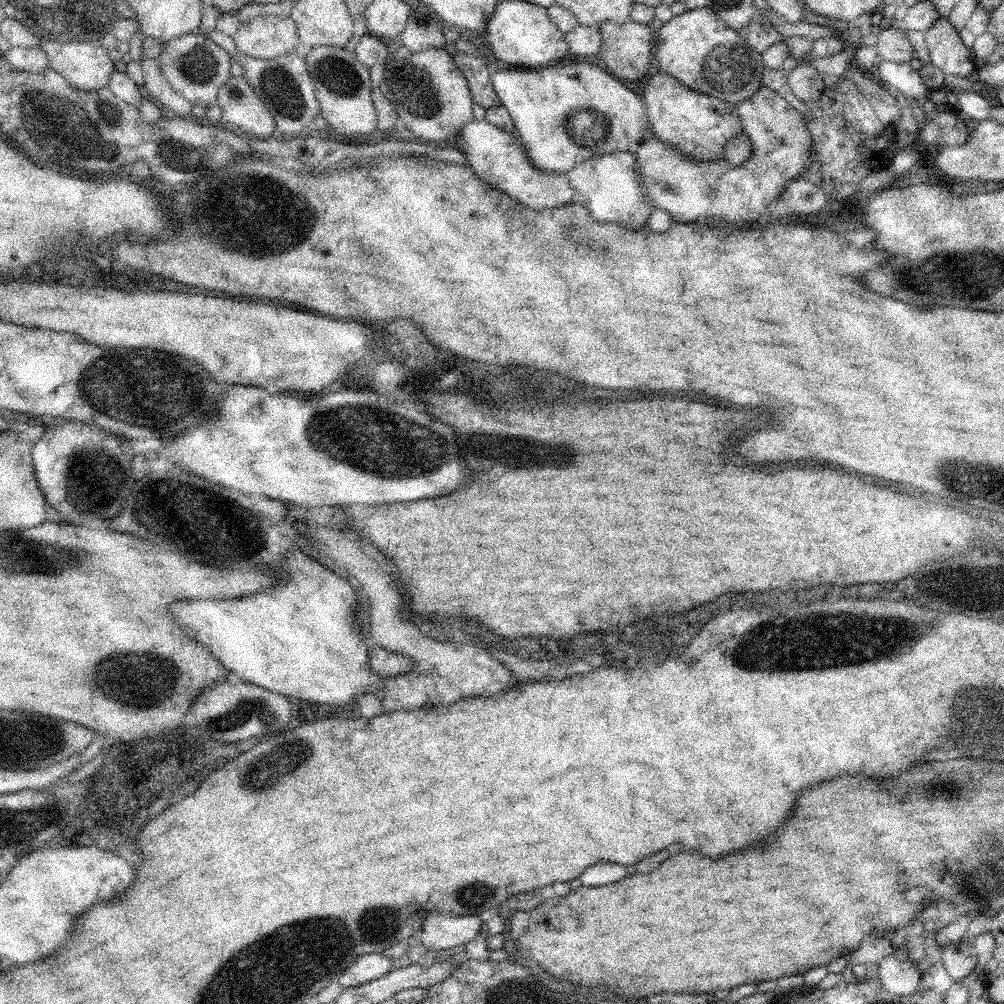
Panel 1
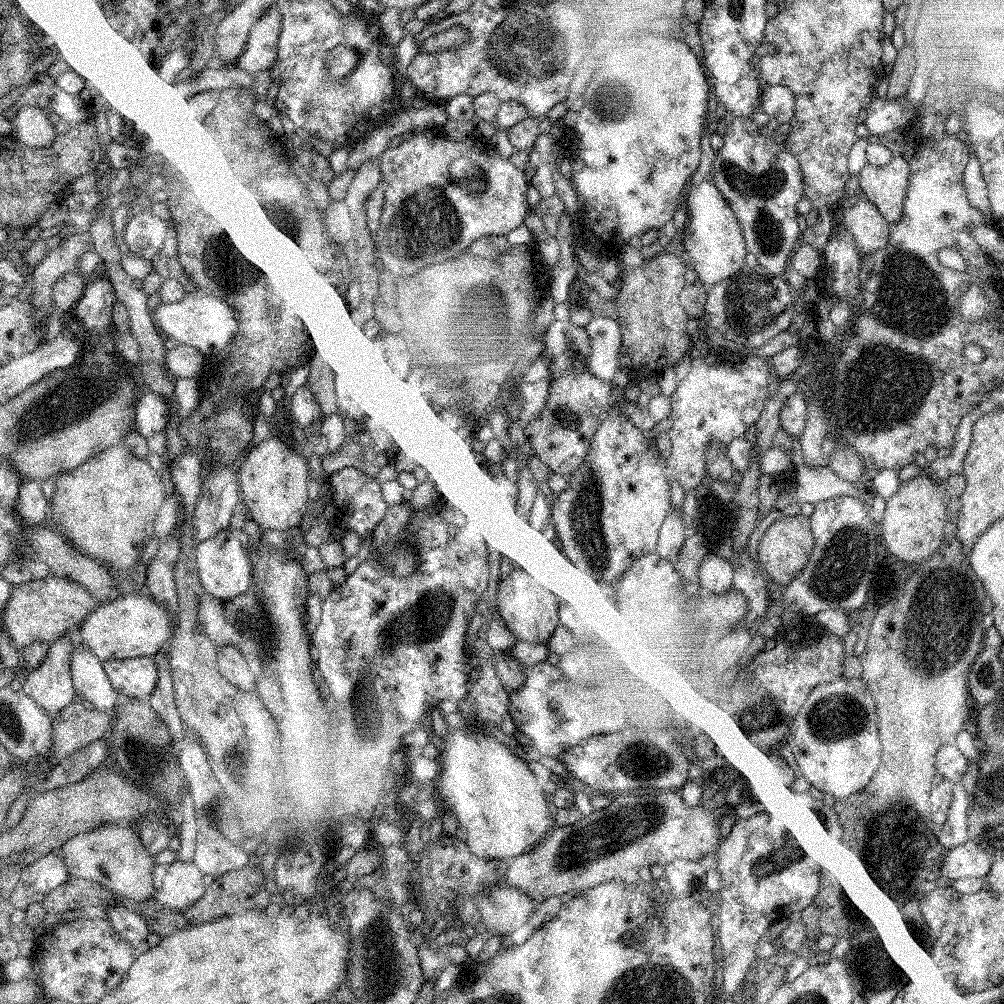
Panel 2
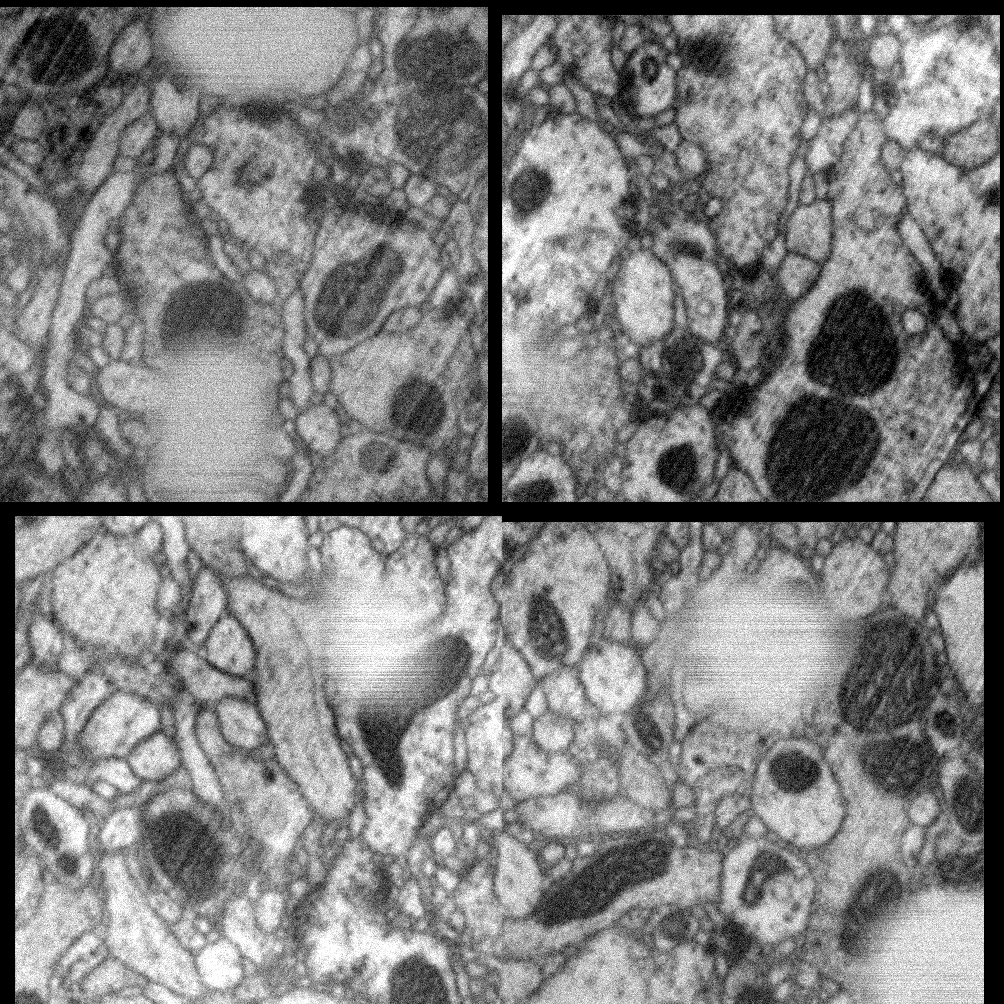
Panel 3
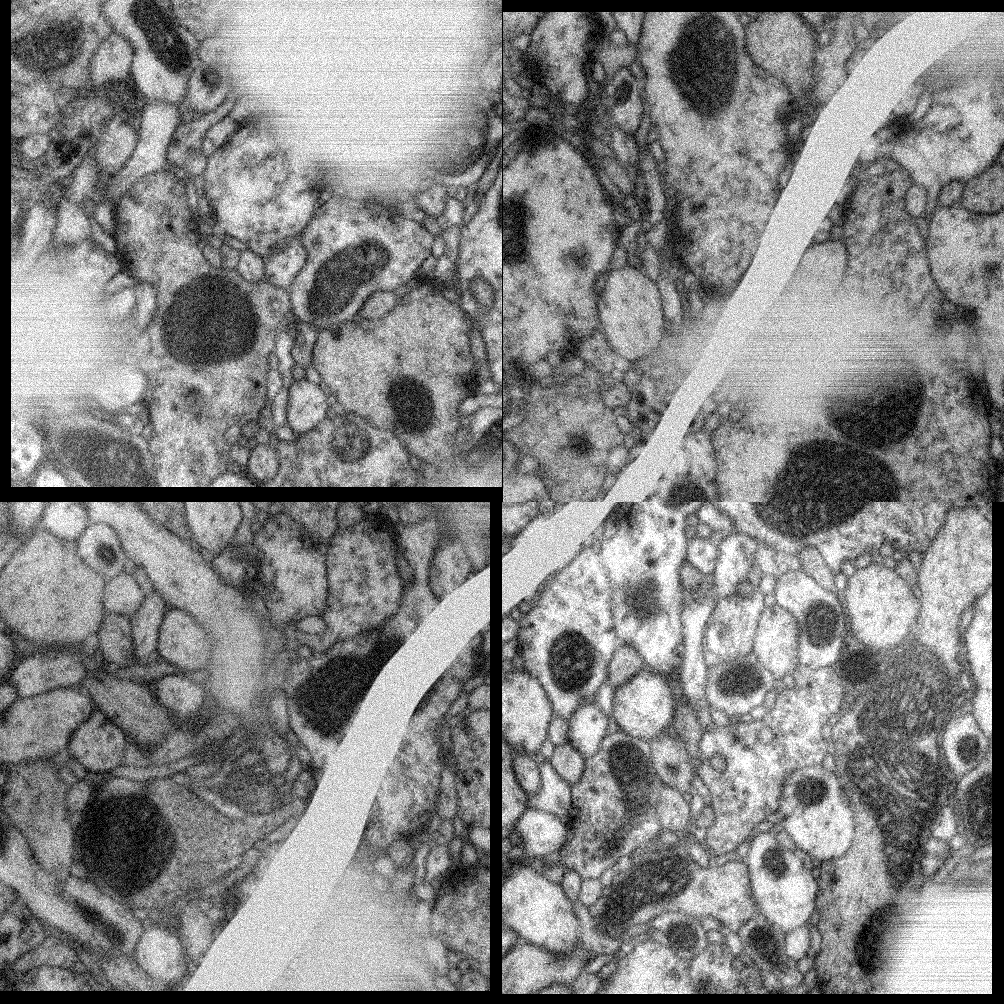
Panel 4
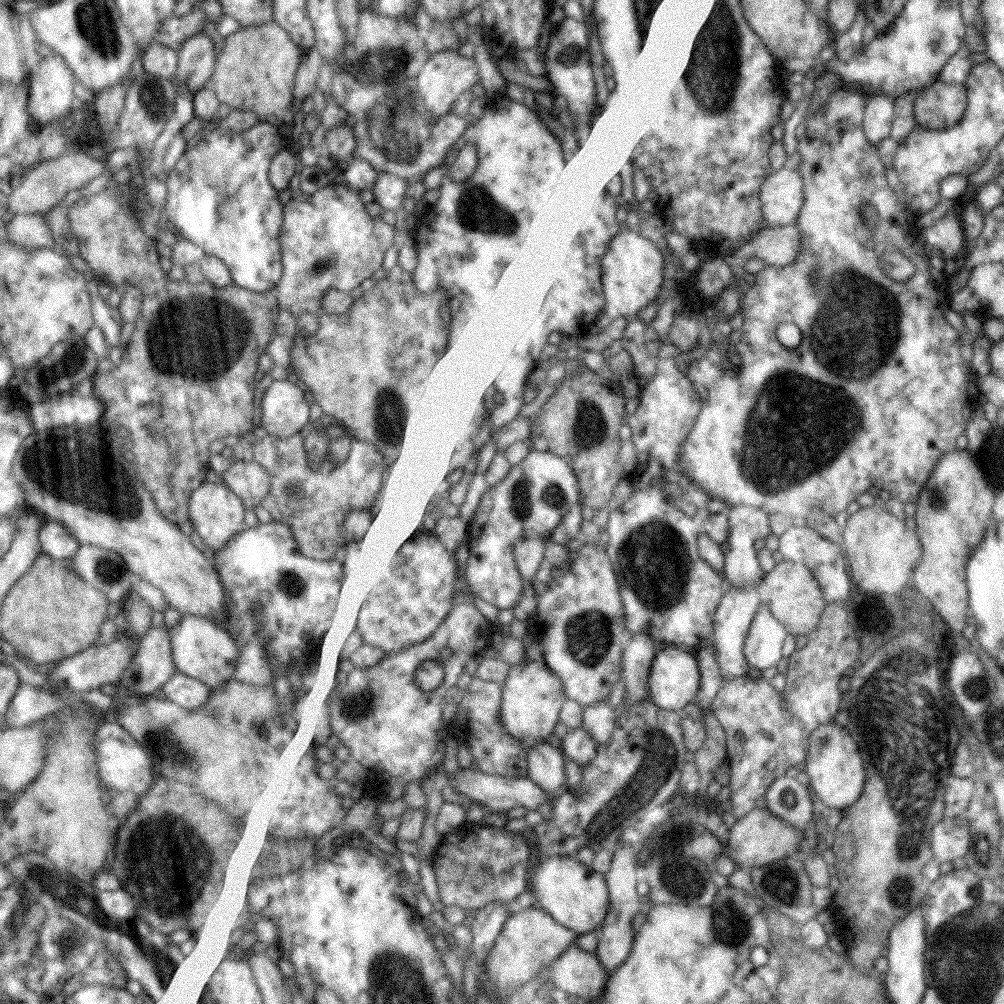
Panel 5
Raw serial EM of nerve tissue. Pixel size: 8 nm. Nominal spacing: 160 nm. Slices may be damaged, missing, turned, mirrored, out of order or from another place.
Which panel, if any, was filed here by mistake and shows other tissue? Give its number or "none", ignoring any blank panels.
1

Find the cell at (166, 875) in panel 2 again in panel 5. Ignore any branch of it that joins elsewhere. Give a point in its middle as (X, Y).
(234, 985)

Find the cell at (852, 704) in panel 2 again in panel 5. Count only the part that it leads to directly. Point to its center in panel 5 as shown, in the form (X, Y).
(833, 767)

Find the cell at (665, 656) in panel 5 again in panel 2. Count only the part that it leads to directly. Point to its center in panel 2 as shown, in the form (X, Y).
(651, 597)

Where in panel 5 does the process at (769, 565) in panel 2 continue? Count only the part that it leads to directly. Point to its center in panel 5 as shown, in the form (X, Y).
(797, 601)

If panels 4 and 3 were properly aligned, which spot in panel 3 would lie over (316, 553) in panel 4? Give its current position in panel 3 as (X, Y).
(376, 566)

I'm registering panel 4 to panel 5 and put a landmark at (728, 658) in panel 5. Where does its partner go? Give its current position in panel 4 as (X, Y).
(717, 699)

